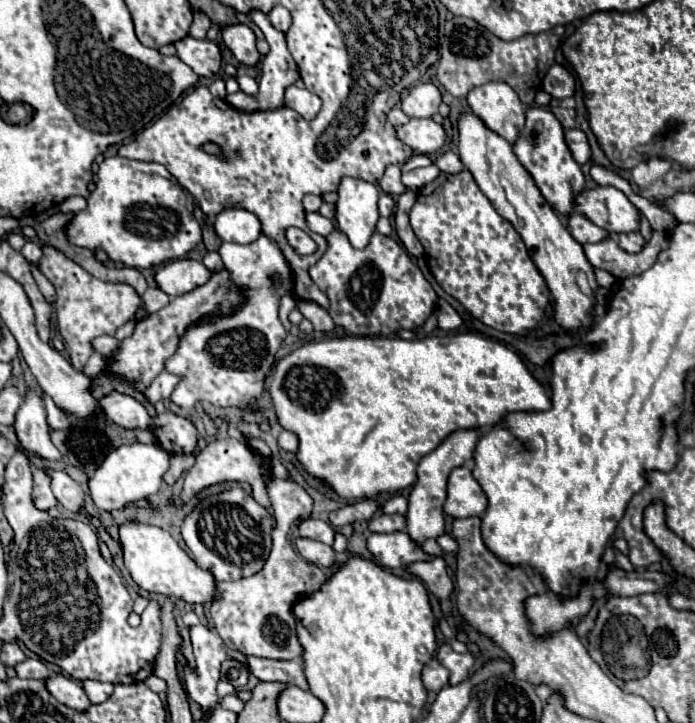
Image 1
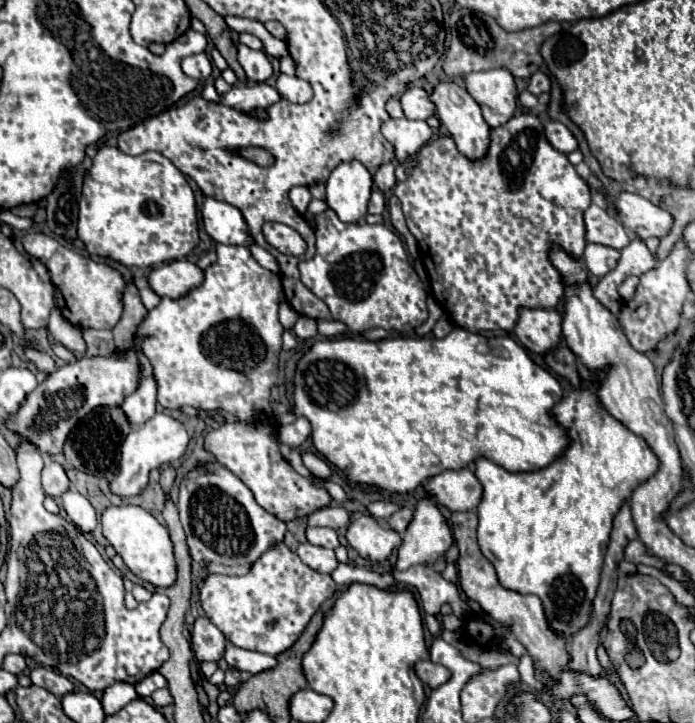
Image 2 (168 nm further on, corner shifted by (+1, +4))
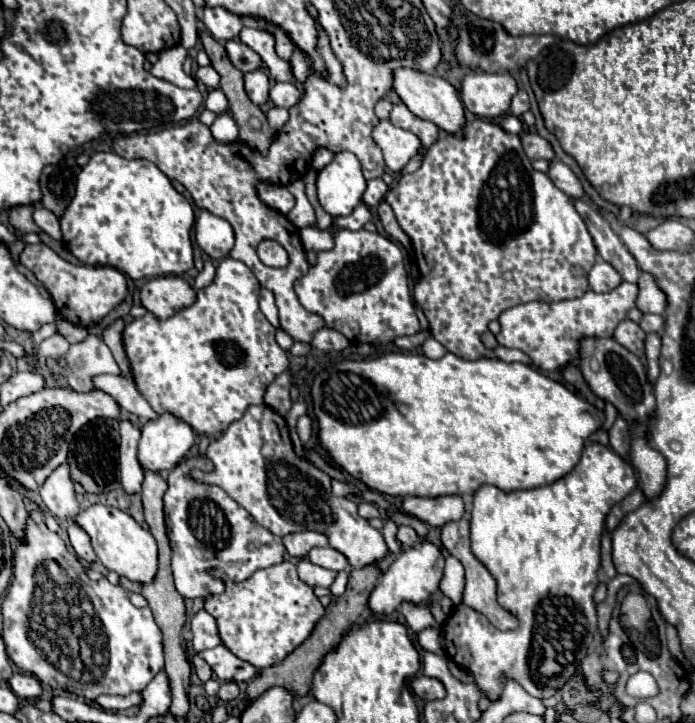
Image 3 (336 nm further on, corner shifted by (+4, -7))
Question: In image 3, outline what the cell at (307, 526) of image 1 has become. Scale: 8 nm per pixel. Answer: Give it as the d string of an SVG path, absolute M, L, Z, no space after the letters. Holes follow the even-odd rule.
M331 546L313 548L313 550L309 552L309 560L311 560L313 564L317 564L317 566L323 566L323 568L329 568L329 570L335 570L335 572L349 568L345 556L343 556L341 552L337 552L337 550L333 550Z

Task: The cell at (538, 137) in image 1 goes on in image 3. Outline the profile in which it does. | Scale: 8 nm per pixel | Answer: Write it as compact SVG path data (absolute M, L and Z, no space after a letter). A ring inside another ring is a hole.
M475 118L467 122L463 140L455 136L437 140L429 148L421 168L403 174L397 186L387 192L385 200L413 242L415 262L421 272L413 296L429 320L431 336L457 356L465 356L467 360L499 358L508 363L530 365L530 358L520 350L500 345L495 350L485 348L481 334L487 332L489 322L517 304L581 298L589 288L587 274L595 264L597 252L573 200L547 174L533 168L521 146L521 138L505 132L499 124Z

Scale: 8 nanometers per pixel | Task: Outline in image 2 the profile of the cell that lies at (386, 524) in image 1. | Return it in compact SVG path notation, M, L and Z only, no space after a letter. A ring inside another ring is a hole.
M402 507L402 509L398 509L398 511L396 511L396 513L394 513L394 515L388 519L388 525L390 525L394 531L404 533L404 531L406 531L406 527L410 525L412 517L414 517L414 513L412 513L410 509Z

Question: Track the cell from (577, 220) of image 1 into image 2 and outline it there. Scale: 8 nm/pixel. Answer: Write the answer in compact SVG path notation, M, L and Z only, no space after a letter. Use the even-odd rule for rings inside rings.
M590 205L584 213L586 221L586 239L588 243L598 243L614 249L624 249L632 239L628 237L626 229L620 225L618 219L614 219L608 211L600 209L598 205Z

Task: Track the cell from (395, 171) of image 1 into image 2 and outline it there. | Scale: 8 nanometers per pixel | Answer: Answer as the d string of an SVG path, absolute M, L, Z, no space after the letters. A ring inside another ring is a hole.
M392 162L384 163L378 167L376 175L374 175L374 185L382 191L382 193L390 193L396 185L395 166Z

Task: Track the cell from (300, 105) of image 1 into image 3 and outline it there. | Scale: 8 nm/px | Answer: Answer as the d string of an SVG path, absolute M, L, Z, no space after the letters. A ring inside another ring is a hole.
M277 82L271 90L269 90L269 98L275 106L281 108L291 108L301 100L301 92L297 90L295 84L291 82Z

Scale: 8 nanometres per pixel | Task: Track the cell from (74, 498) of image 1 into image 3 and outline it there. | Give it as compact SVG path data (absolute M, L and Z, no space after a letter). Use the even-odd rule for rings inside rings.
M73 520L67 524L67 532L69 532L69 540L71 540L71 546L77 552L77 556L85 562L95 562L97 556L93 552L93 546L91 546L87 532L81 526L77 526Z

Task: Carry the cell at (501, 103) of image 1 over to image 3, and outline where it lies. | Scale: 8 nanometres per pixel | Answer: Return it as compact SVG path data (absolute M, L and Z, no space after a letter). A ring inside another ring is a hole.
M471 72L463 80L461 100L471 114L485 120L495 120L509 112L511 98L515 94L517 82L511 74Z

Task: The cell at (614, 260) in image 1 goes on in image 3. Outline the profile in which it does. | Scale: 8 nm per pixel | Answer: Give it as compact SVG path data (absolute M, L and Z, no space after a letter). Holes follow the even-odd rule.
M597 260L595 266L591 268L587 280L589 280L589 286L593 292L609 292L621 282L621 276L617 274L617 270L611 264L607 264L605 260Z

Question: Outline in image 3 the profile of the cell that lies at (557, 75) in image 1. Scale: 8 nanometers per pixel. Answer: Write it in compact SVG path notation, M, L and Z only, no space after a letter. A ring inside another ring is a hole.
M521 88L521 90L515 94L513 102L511 102L511 112L513 112L515 116L521 116L521 114L527 112L527 110L529 110L529 96L527 96L527 92Z

